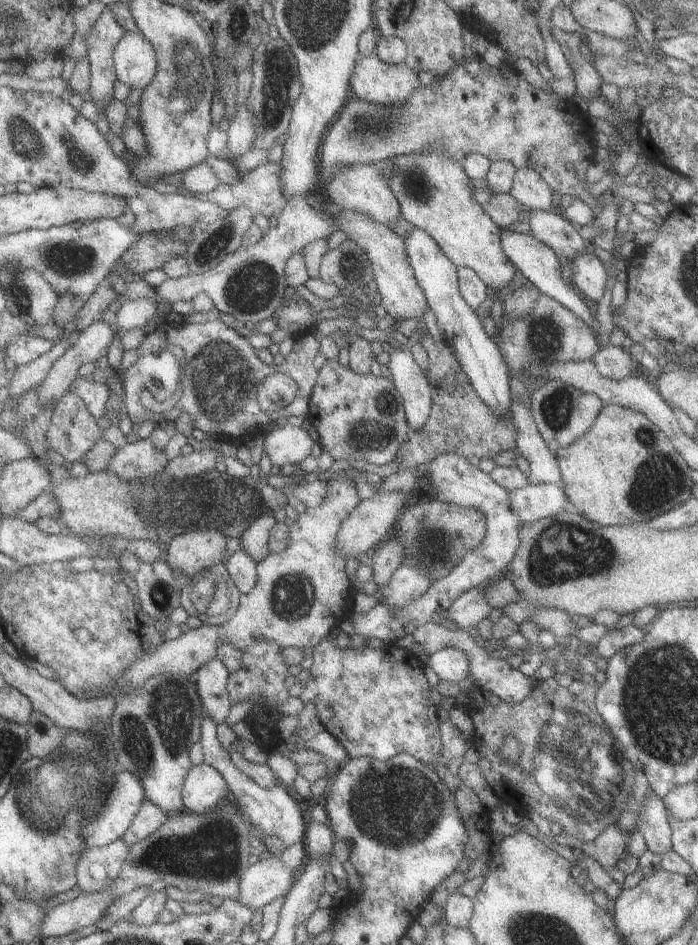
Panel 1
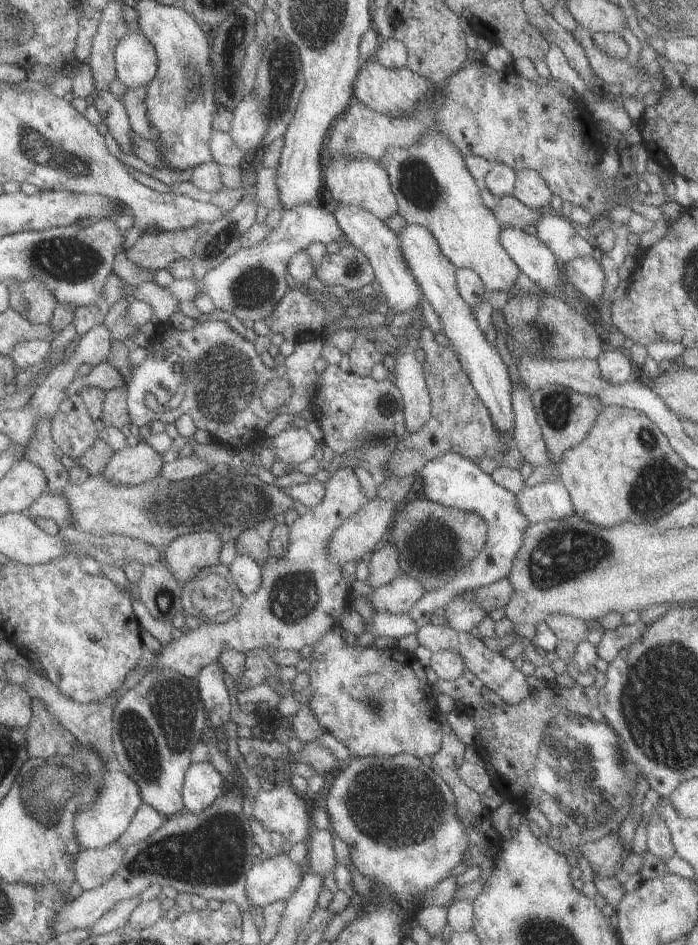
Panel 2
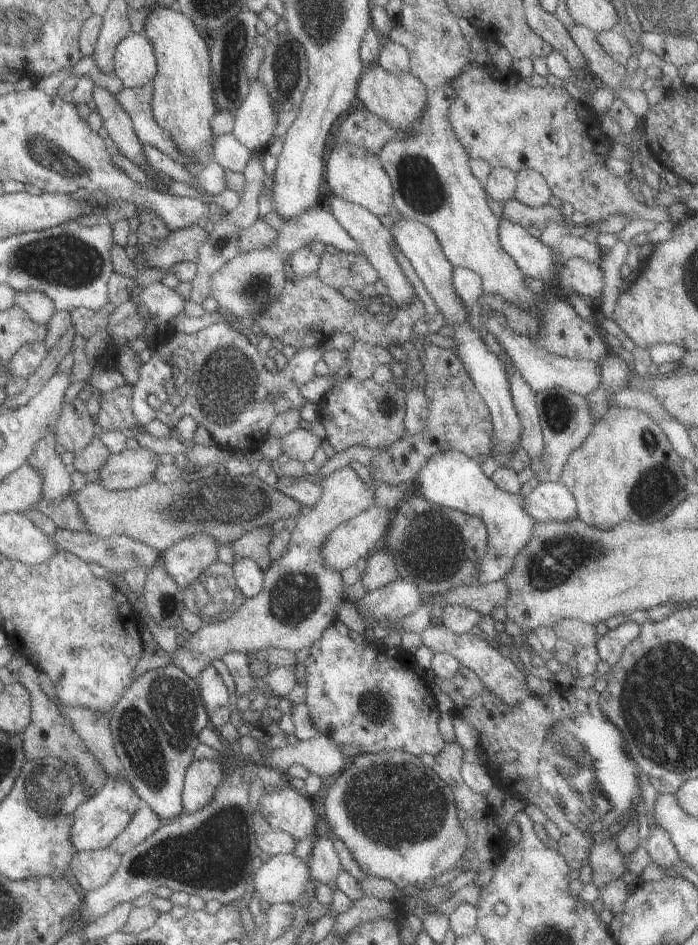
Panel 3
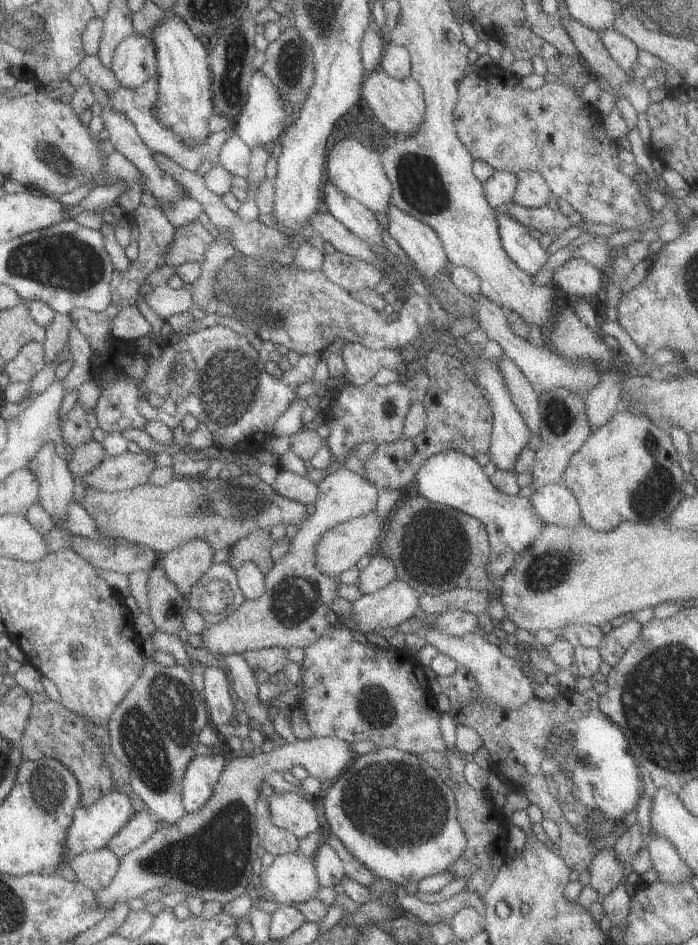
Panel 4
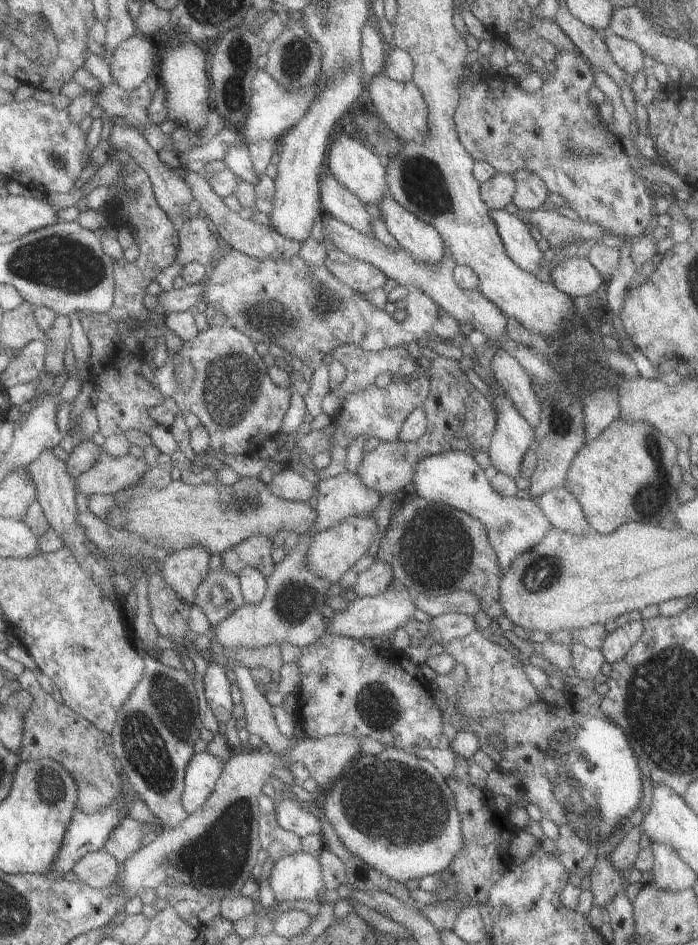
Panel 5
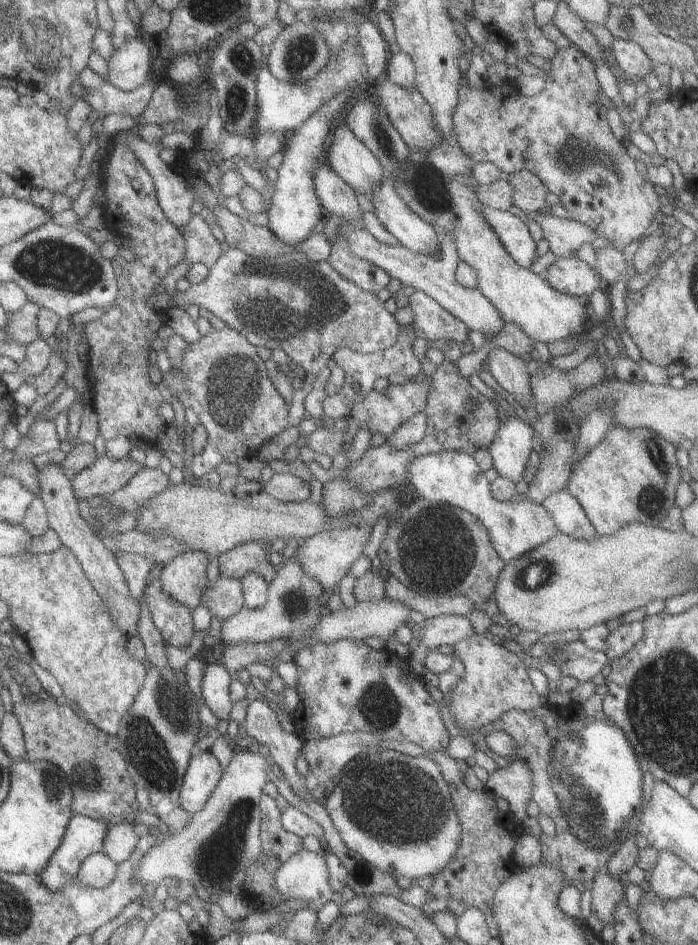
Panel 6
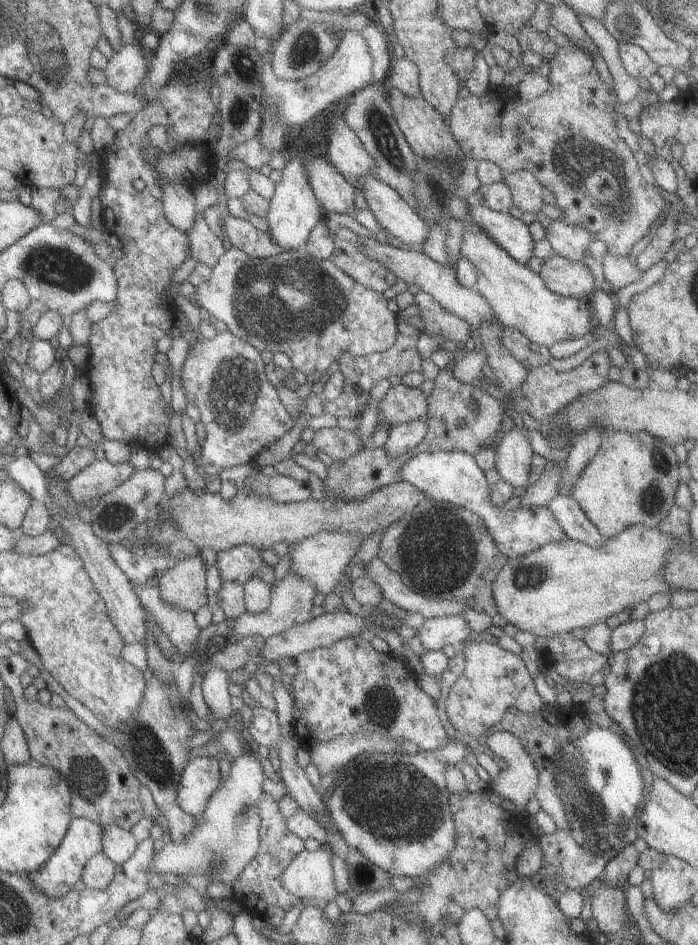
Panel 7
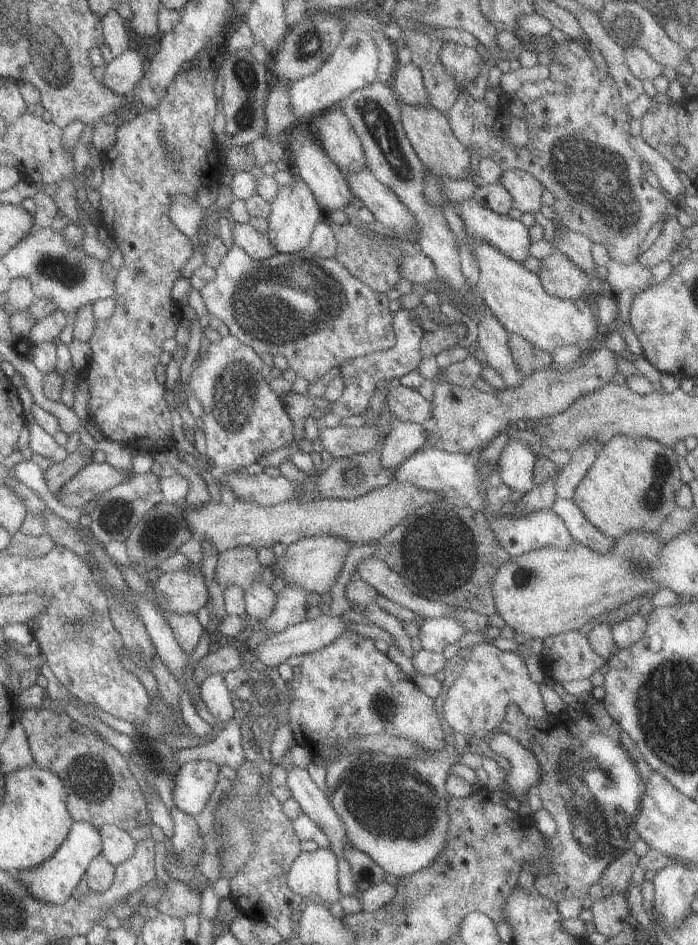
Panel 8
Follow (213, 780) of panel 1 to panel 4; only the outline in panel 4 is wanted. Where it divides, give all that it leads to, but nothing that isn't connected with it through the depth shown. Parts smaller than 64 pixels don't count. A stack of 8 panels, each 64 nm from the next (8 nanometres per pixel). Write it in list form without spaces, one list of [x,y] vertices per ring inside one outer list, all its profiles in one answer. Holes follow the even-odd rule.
[[[220,753],[193,757],[183,776],[181,801],[186,813],[196,812],[206,804],[226,763]]]

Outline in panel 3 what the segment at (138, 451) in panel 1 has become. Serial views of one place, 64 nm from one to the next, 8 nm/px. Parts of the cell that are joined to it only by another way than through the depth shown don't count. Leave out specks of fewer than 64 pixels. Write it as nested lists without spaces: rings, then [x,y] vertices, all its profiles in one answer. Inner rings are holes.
[[[140,446],[135,449],[126,448],[118,454],[111,454],[96,472],[86,473],[85,476],[88,481],[100,483],[106,490],[133,489],[151,481],[159,464],[159,455],[151,450]]]

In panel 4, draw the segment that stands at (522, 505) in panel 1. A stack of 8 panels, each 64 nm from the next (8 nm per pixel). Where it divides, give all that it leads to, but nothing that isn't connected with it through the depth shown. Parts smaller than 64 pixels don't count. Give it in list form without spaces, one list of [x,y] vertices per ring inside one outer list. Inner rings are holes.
[[[563,484],[537,488],[529,499],[533,511],[546,524],[575,529],[584,524],[576,497]]]

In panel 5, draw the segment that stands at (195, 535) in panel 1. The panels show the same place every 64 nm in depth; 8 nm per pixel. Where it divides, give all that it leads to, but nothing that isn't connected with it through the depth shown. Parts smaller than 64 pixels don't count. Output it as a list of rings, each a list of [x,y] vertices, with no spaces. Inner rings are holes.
[[[194,546],[175,550],[160,567],[162,578],[179,599],[194,604],[197,586],[209,572],[211,554],[203,547]]]

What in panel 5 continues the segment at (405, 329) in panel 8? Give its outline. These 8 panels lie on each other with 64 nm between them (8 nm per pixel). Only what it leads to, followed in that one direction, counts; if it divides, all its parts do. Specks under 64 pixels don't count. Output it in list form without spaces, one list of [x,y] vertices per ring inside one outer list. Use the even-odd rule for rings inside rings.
[[[407,344],[396,345],[389,349],[382,349],[379,351],[365,351],[360,347],[354,345],[340,345],[333,350],[332,358],[334,361],[340,362],[345,368],[344,380],[339,384],[339,387],[334,390],[330,390],[321,402],[322,414],[328,414],[332,418],[340,413],[340,409],[348,393],[355,393],[364,390],[368,385],[375,382],[376,376],[383,372],[388,372],[393,376],[404,376],[411,378],[416,374],[417,364],[416,361],[410,356]]]

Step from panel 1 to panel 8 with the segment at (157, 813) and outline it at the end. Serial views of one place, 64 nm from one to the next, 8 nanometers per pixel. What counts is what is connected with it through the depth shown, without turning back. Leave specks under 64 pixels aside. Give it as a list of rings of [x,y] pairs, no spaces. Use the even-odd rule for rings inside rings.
[[[102,825],[99,829],[101,836],[101,853],[104,858],[110,864],[115,867],[122,864],[125,860],[128,860],[130,856],[134,854],[137,841],[135,841],[131,836],[129,831],[122,830],[116,825]]]

